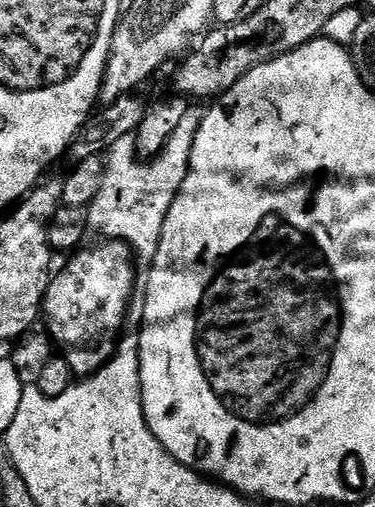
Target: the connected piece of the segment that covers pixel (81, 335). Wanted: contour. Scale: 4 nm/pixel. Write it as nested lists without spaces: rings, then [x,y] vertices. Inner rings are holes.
[[[121,239],[100,242],[86,251],[78,250],[74,259],[50,278],[43,304],[44,326],[77,377],[94,375],[113,356],[131,307],[133,249]]]

